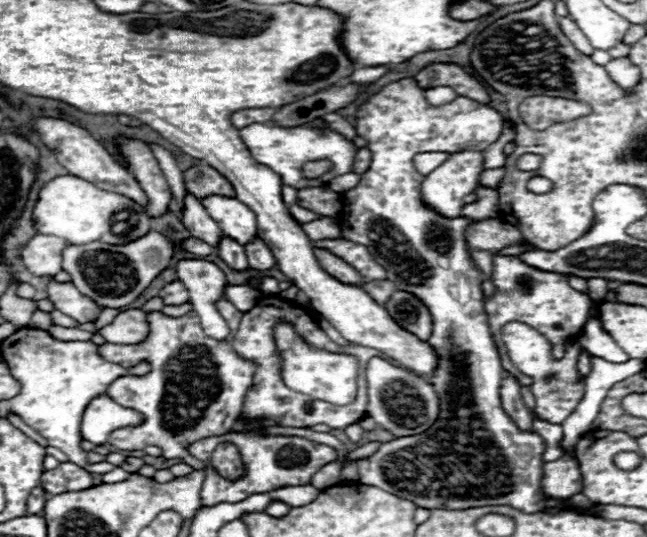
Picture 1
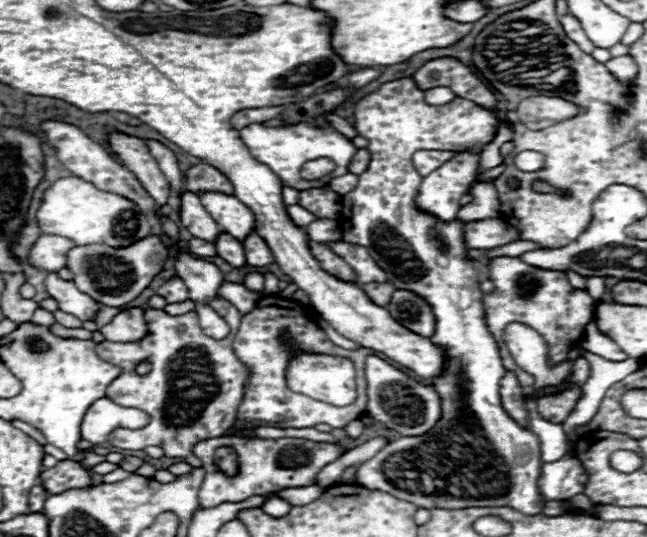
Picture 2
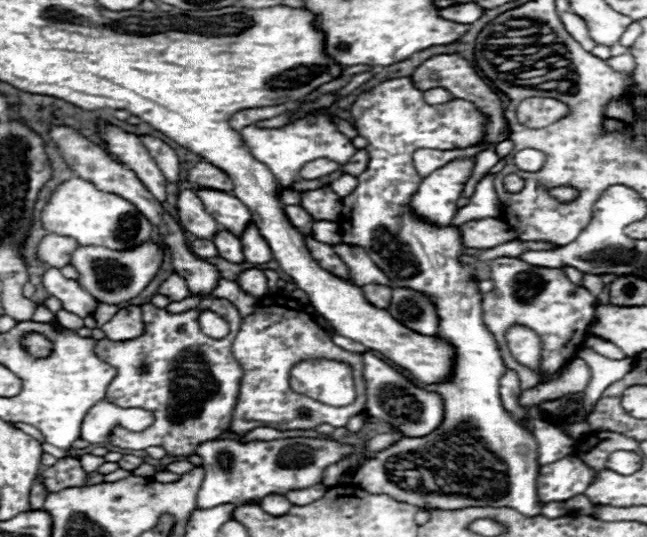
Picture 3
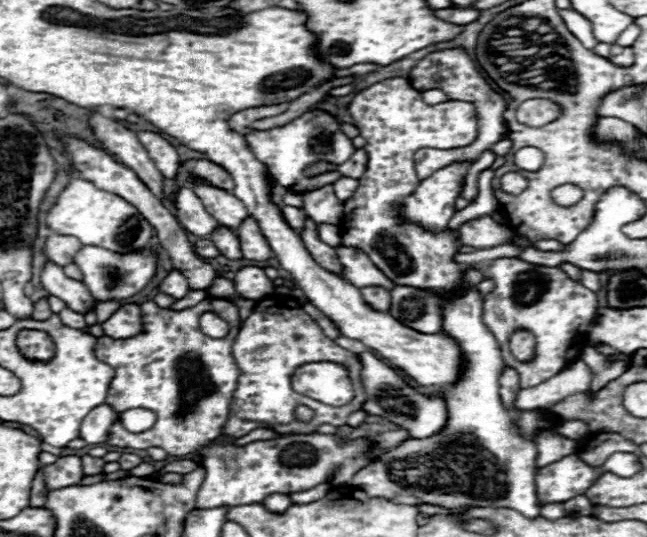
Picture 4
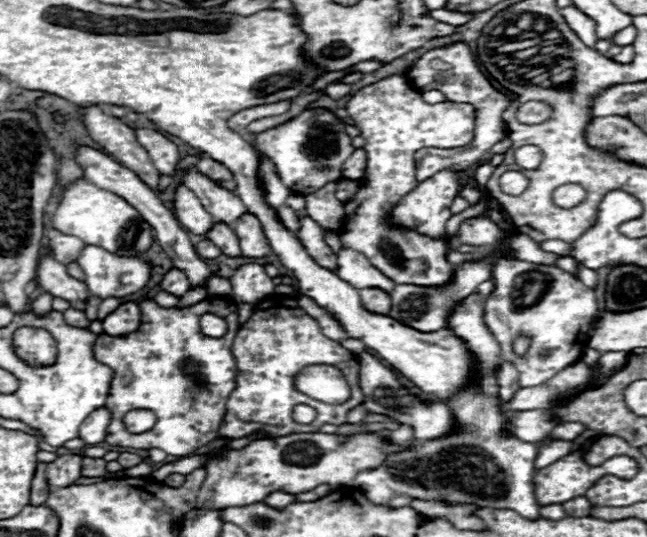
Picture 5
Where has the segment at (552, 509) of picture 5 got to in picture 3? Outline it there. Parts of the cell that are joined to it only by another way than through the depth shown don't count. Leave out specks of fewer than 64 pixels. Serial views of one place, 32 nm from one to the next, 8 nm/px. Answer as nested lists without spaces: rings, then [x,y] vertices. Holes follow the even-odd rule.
[[[548,502],[544,504],[542,508],[542,514],[548,516],[548,518],[558,518],[558,516],[564,516],[564,502]]]

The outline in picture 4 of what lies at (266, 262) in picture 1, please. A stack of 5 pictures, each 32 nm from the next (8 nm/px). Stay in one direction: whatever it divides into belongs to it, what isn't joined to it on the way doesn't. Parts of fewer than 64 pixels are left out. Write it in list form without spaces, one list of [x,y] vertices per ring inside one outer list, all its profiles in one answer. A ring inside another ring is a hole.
[[[246,220],[240,230],[238,230],[238,238],[240,238],[240,246],[242,246],[242,254],[246,260],[252,262],[264,262],[268,258],[272,258],[272,250],[266,242],[266,238],[262,236],[256,220]]]

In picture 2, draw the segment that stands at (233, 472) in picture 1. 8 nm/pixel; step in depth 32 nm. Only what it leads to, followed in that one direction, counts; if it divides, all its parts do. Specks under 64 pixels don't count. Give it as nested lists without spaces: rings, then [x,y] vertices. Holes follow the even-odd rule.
[[[218,448],[218,452],[214,454],[214,464],[226,476],[236,476],[238,474],[238,464],[236,462],[238,462],[238,456],[232,448]]]

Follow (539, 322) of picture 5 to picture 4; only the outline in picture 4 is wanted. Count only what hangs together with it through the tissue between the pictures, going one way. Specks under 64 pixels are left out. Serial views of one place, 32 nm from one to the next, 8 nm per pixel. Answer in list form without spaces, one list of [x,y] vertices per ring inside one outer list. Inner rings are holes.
[[[498,258],[498,260],[494,260],[490,278],[494,280],[496,288],[490,294],[484,296],[484,324],[488,326],[488,330],[498,340],[504,364],[518,372],[520,384],[546,382],[548,378],[558,374],[562,368],[566,368],[578,356],[578,352],[584,348],[586,338],[588,338],[588,328],[596,318],[596,308],[598,308],[596,294],[592,290],[584,288],[580,282],[570,280],[568,274],[562,272],[560,268],[540,268],[540,266],[534,266],[534,264],[524,264],[518,258]],[[516,328],[526,328],[532,334],[536,334],[536,338],[538,338],[538,356],[536,356],[536,360],[532,364],[518,362],[510,352],[508,336]]]

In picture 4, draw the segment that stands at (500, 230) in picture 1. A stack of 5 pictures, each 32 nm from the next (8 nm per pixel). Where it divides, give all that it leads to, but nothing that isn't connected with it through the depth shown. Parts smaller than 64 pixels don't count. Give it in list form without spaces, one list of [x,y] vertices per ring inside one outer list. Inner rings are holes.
[[[490,216],[478,218],[478,220],[468,220],[458,228],[460,242],[464,246],[472,248],[494,248],[498,244],[510,242],[516,232],[504,224],[498,224]]]

